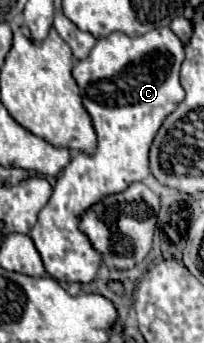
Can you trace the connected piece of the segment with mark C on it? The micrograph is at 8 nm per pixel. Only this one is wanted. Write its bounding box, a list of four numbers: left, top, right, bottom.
[30,28,184,284]

